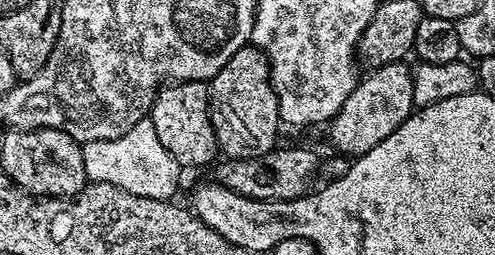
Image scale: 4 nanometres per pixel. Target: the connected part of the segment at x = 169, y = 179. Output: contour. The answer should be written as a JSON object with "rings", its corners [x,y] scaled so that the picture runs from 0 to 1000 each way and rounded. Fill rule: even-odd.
{"rings":[[[307,459],[281,471],[248,533],[224,549],[192,549],[170,561],[164,576],[168,659],[180,714],[232,722],[232,737],[248,737],[248,753],[265,753],[283,776],[303,776],[331,792],[347,780],[358,745],[358,710],[366,698],[370,655],[329,580],[321,533],[313,518]]]}

